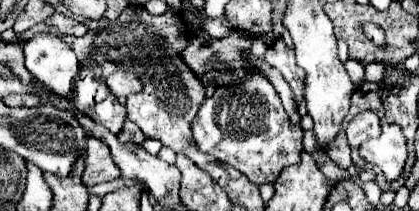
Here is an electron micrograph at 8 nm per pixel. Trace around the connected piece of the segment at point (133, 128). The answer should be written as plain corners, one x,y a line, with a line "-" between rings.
126,120
122,132
118,132
118,140
126,140
126,142
132,140
132,142
136,142
136,144
142,144
142,142
146,140
146,136
142,136
142,130
140,130
134,122

